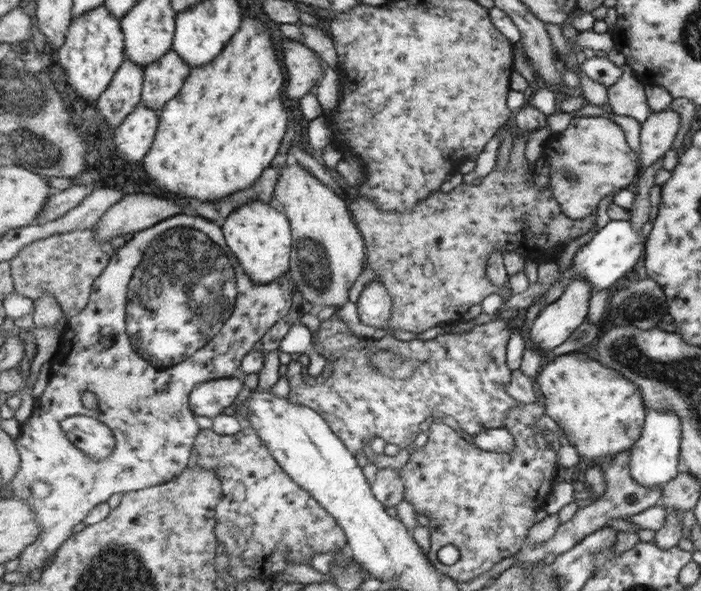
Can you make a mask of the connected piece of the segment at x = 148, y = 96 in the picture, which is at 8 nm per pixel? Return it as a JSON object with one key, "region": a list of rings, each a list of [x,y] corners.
{"region":[[[174,48],[145,69],[142,103],[158,112],[182,91],[191,72],[190,64]]]}

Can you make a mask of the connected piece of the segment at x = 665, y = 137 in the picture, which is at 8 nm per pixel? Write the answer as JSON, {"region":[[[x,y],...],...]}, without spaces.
{"region":[[[672,109],[650,113],[640,124],[638,160],[640,168],[651,166],[671,148],[673,136],[679,130],[679,114]]]}

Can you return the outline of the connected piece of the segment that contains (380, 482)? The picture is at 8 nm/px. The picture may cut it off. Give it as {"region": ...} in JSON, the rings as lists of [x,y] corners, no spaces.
{"region":[[[378,469],[376,476],[369,482],[373,495],[382,505],[394,507],[404,499],[404,480],[400,469]]]}

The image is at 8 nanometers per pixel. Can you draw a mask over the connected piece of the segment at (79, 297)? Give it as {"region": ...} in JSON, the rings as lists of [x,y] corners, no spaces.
{"region":[[[75,229],[68,233],[54,234],[25,246],[18,256],[10,261],[16,292],[33,299],[34,302],[44,294],[54,294],[67,319],[79,315],[89,304],[93,284],[106,271],[117,252],[110,241],[105,241],[105,244],[101,244],[101,241],[95,242],[94,229]]]}

